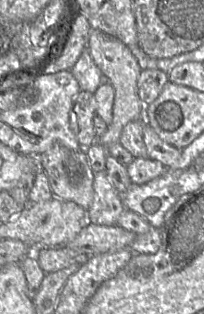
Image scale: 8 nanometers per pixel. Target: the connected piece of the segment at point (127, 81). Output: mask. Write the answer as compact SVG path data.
M91 28L87 49L94 63L108 78L115 89L112 122L110 125L107 125L106 132L98 139L98 141L107 148L119 141L122 130L126 124L131 121L141 120L144 117L145 105L138 95L137 86L142 69L126 44L100 30Z

